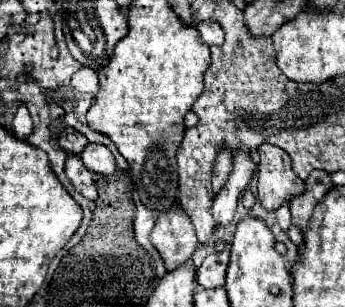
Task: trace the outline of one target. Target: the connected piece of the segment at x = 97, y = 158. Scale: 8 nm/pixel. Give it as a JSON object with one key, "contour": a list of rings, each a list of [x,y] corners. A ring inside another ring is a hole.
{"contour":[[[88,144],[84,148],[84,152],[80,154],[80,160],[94,174],[112,176],[116,172],[116,164],[114,164],[112,152],[108,148],[104,148],[102,144]]]}

